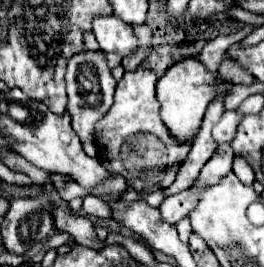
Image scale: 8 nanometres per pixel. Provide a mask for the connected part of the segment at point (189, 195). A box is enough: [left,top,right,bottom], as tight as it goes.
[159,188,197,224]

